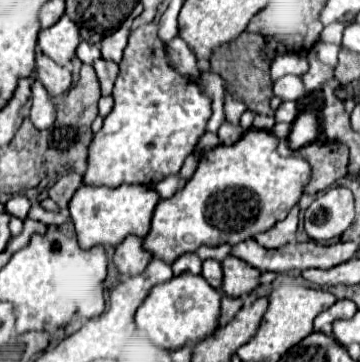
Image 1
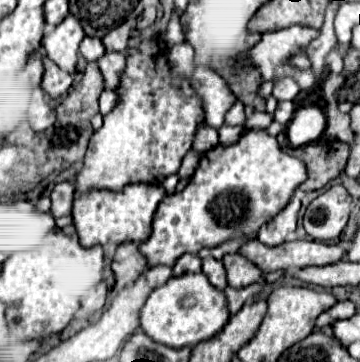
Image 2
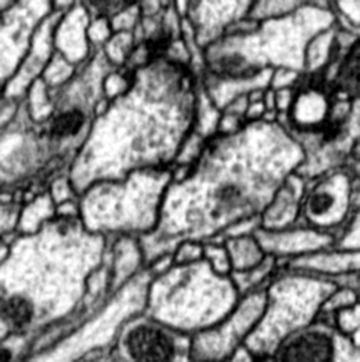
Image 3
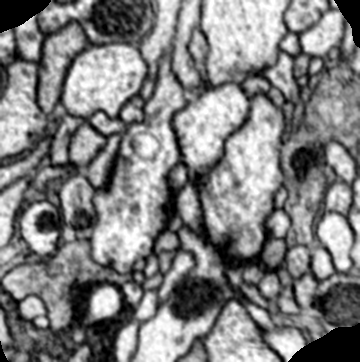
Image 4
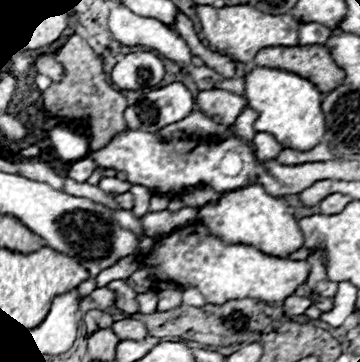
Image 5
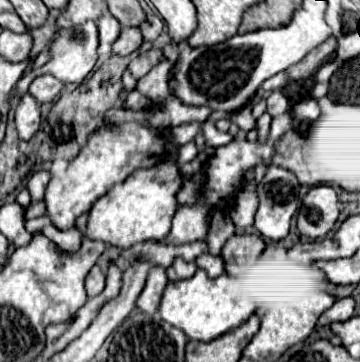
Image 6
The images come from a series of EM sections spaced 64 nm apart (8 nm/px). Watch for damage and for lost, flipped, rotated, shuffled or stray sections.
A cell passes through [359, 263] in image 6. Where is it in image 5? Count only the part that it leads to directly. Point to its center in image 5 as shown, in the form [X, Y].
[140, 2]

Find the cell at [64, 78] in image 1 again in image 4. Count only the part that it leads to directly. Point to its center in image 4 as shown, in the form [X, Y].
[338, 198]

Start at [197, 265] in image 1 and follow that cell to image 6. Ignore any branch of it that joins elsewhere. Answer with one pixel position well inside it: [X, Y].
[181, 270]

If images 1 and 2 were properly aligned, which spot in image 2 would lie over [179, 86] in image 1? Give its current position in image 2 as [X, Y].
[179, 86]

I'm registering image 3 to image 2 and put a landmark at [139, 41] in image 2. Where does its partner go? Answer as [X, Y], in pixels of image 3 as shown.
[142, 28]

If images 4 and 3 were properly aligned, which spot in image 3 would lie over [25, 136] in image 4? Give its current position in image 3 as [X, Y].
[292, 286]

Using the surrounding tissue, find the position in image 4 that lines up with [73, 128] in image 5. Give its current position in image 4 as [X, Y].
[91, 297]

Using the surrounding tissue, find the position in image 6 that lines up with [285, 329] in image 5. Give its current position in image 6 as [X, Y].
[27, 168]

